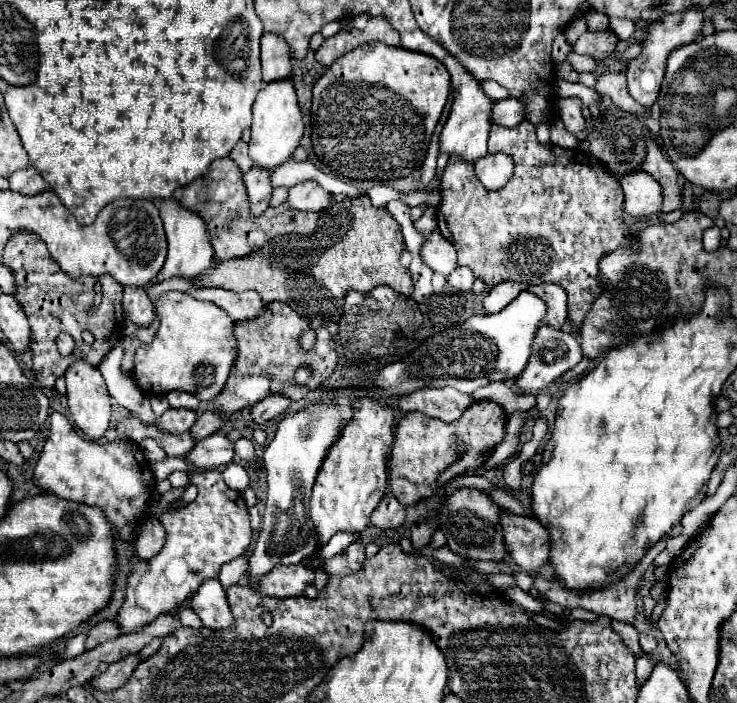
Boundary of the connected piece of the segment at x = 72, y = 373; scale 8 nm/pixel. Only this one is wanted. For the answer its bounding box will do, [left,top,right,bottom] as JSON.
[65,358,111,440]

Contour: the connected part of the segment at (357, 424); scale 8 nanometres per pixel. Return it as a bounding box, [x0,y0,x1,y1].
[311,398,393,544]

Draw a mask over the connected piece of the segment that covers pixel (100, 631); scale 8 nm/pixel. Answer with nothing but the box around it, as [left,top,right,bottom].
[87,620,121,650]

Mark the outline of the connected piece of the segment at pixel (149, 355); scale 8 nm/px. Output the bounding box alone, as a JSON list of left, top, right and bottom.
[131,292,237,401]

